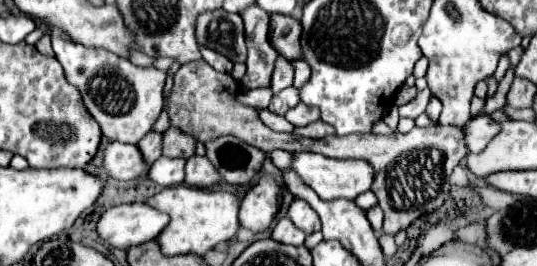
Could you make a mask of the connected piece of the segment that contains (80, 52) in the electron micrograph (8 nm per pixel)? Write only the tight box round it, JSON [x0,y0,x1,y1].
[47,26,167,144]

